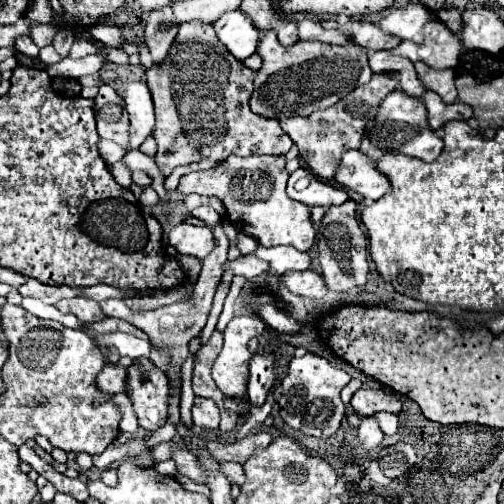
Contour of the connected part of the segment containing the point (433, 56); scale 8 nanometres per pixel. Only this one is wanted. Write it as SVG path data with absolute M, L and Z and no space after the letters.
M431 20L424 26L425 40L422 45L402 41L392 53L404 55L410 61L424 61L430 69L446 69L456 67L462 51L460 39L450 33L440 21Z

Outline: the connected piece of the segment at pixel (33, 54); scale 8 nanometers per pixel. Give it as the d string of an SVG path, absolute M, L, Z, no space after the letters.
M26 35L26 37L18 37L18 41L16 41L16 45L14 45L20 53L24 53L26 57L30 57L30 59L36 59L38 57L38 47L36 47L36 43Z

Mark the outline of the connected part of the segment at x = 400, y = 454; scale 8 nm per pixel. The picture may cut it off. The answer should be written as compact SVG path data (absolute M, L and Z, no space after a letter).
M396 443L378 453L378 465L390 479L402 479L416 463L414 447L408 443Z

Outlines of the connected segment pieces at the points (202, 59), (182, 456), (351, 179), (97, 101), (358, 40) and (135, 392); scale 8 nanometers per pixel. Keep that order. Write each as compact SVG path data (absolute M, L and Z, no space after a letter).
M184 23L170 49L170 57L166 57L162 65L154 65L152 69L148 69L146 77L156 109L156 127L152 135L158 143L158 153L154 155L154 161L164 177L168 177L176 167L200 163L202 159L212 159L220 163L230 155L284 155L292 147L290 137L282 131L278 121L264 119L250 111L248 99L252 95L254 71L246 69L238 59L230 57L230 53L226 53L222 45L218 45L210 23Z
M176 443L174 451L172 451L172 459L176 461L178 473L182 473L184 477L188 477L188 479L190 479L190 481L194 481L194 483L208 485L206 473L204 473L204 469L200 467L198 459L196 459L192 453L188 453L188 451L184 449L184 445L182 445L182 443Z
M346 151L342 155L342 161L336 169L334 183L338 183L344 189L356 191L360 197L376 201L386 191L390 191L388 179L378 173L376 163L368 157L362 157L358 151Z
M108 85L100 87L98 95L94 97L94 115L100 139L110 139L128 151L130 149L128 117L122 97L112 87Z
M354 21L354 35L348 35L354 45L360 45L364 49L394 49L400 39L398 37L386 37L386 33L382 33L380 29L374 29L374 23L366 23L366 21Z
M140 357L128 369L126 393L132 401L138 425L146 431L156 431L166 423L168 377L150 359Z

